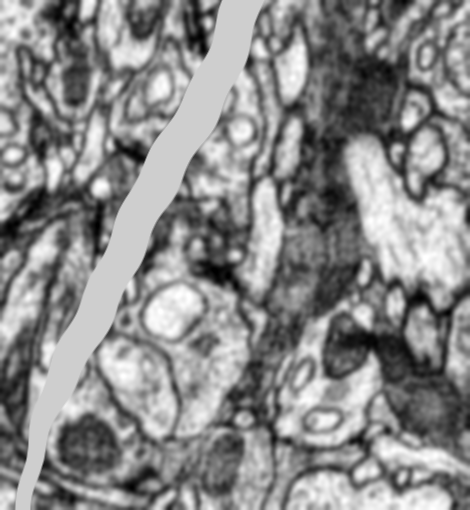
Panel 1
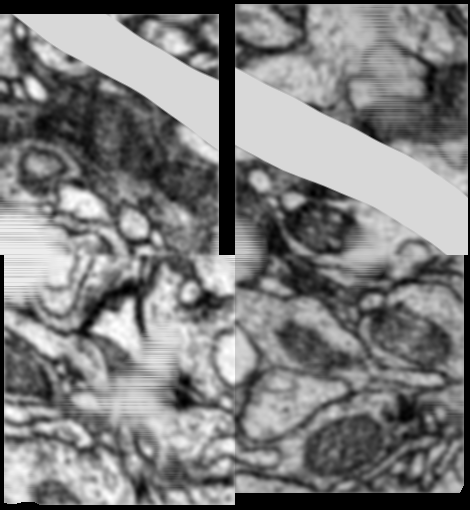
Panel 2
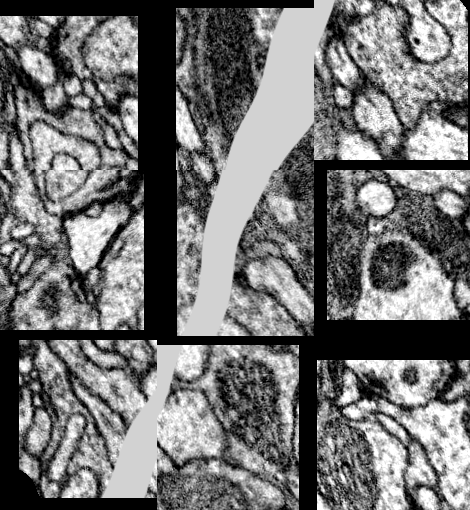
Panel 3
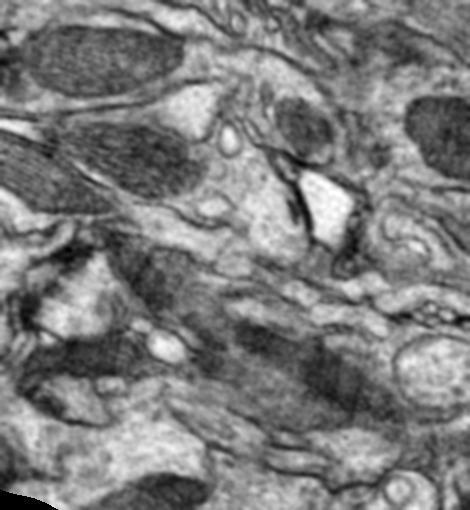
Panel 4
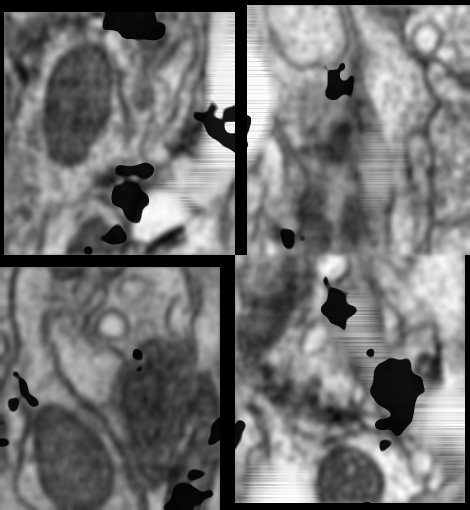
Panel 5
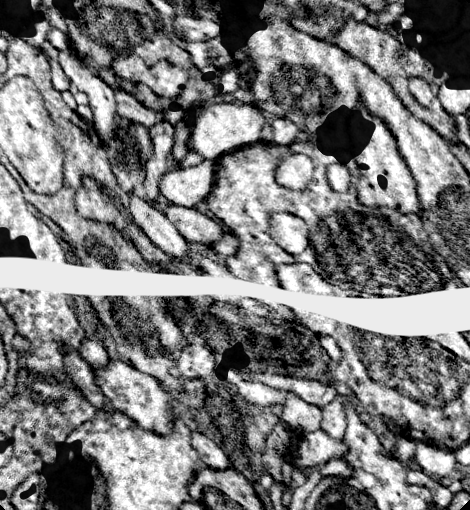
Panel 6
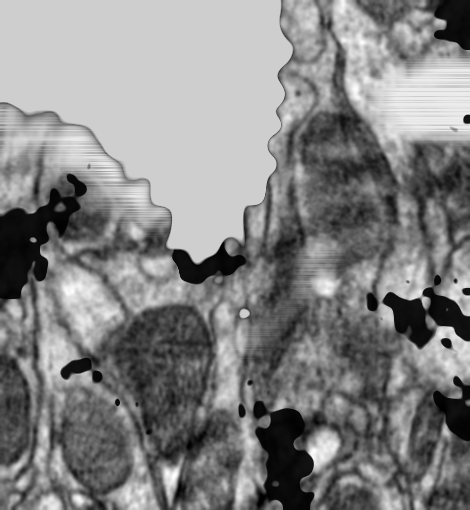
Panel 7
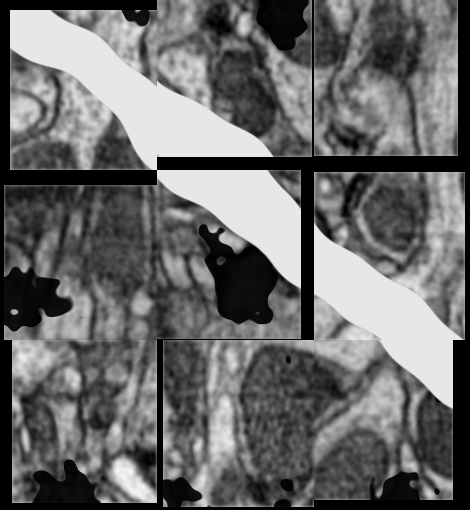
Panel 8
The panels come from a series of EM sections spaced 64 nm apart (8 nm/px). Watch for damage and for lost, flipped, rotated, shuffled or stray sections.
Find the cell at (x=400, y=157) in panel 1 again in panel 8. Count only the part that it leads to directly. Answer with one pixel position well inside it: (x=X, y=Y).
(x=73, y=230)

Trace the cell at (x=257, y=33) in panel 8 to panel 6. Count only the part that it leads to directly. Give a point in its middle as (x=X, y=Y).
(x=127, y=107)

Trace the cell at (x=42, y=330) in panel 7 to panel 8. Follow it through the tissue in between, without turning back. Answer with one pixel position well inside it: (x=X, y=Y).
(x=350, y=463)

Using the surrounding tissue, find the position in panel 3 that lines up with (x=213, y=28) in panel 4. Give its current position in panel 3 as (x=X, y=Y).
(x=109, y=439)

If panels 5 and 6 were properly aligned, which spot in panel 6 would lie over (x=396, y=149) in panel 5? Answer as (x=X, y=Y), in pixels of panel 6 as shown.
(x=71, y=329)

